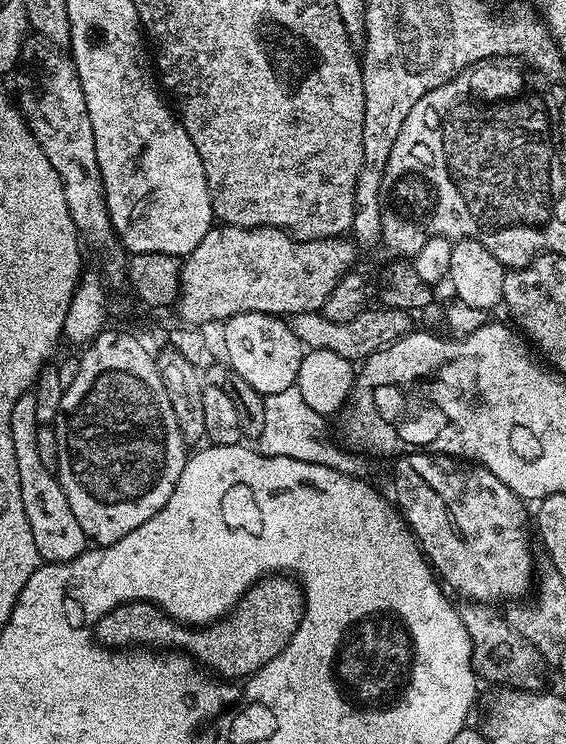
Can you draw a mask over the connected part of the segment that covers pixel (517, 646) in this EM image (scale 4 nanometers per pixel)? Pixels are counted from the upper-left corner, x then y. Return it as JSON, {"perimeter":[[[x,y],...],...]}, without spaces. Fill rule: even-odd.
{"perimeter":[[[476,601],[463,603],[459,614],[463,625],[470,634],[472,644],[471,668],[477,679],[488,681],[493,686],[505,686],[512,689],[536,690],[540,684],[540,666],[542,660],[534,650],[532,642],[518,634],[507,619],[491,605],[480,604]]]}

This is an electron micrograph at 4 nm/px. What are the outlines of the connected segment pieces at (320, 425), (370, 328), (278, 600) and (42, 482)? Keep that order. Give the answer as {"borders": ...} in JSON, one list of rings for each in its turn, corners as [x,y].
{"borders":[[[[295,386],[286,390],[278,390],[278,394],[264,397],[266,422],[258,441],[259,451],[266,456],[281,456],[282,458],[298,458],[302,462],[311,464],[325,464],[337,468],[340,472],[351,473],[352,456],[347,452],[347,447],[339,448],[328,437],[324,429],[325,417],[312,412],[310,406],[302,398],[301,391]]],[[[372,306],[358,314],[358,318],[350,318],[350,322],[330,322],[330,318],[320,312],[307,312],[291,317],[290,323],[294,334],[304,343],[305,349],[332,350],[351,362],[362,362],[370,354],[413,331],[412,320],[413,317],[400,308]]],[[[273,574],[265,576],[257,584],[252,584],[244,591],[236,604],[231,605],[227,615],[221,616],[210,624],[193,630],[179,620],[164,615],[157,604],[148,604],[145,600],[131,600],[129,604],[120,604],[112,608],[94,625],[94,636],[105,648],[127,650],[133,646],[149,646],[154,650],[179,650],[192,657],[197,665],[203,666],[209,673],[215,674],[225,682],[240,682],[266,666],[294,638],[298,626],[304,617],[304,590],[291,575]]],[[[29,390],[22,394],[22,398],[18,398],[18,402],[14,402],[14,410],[10,410],[10,442],[14,442],[23,509],[40,559],[49,564],[61,564],[81,556],[89,547],[90,541],[82,526],[78,526],[78,518],[74,518],[70,502],[66,502],[66,494],[59,479],[41,463],[37,453],[39,426],[41,425],[36,417],[36,394]]]]}

